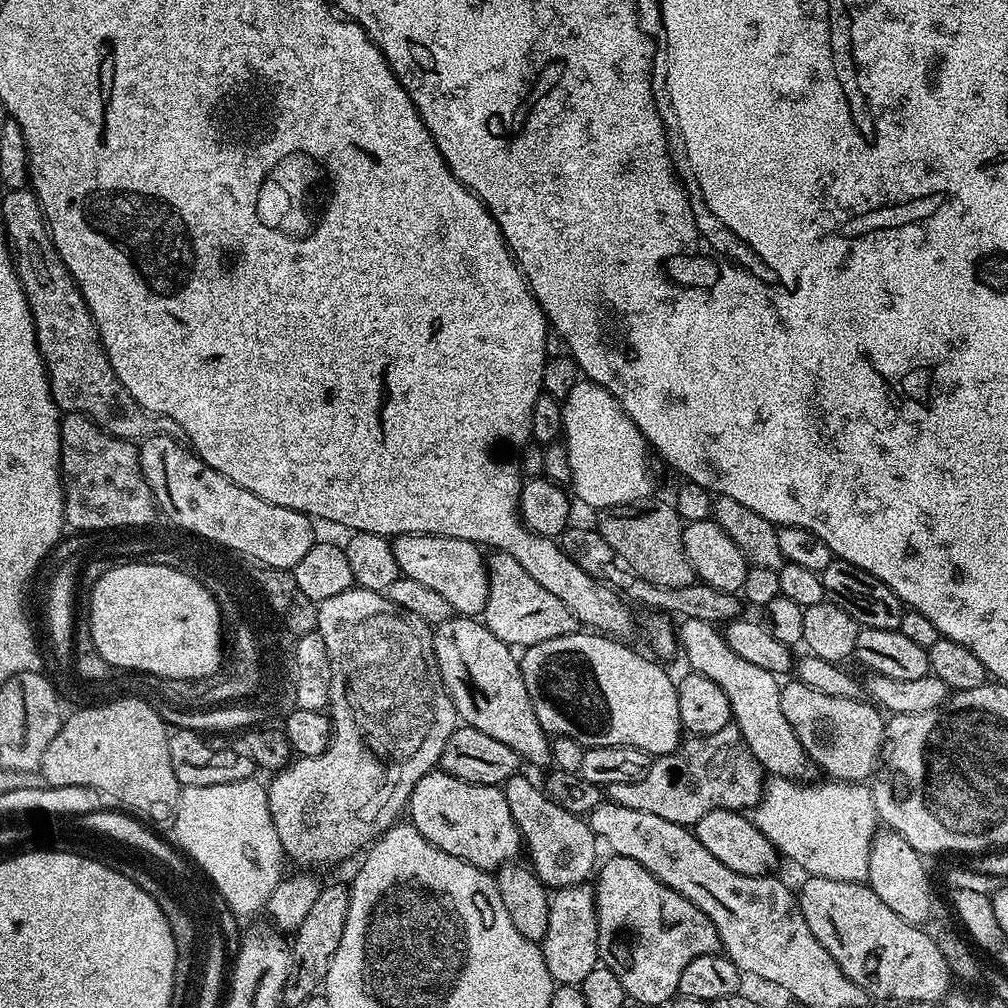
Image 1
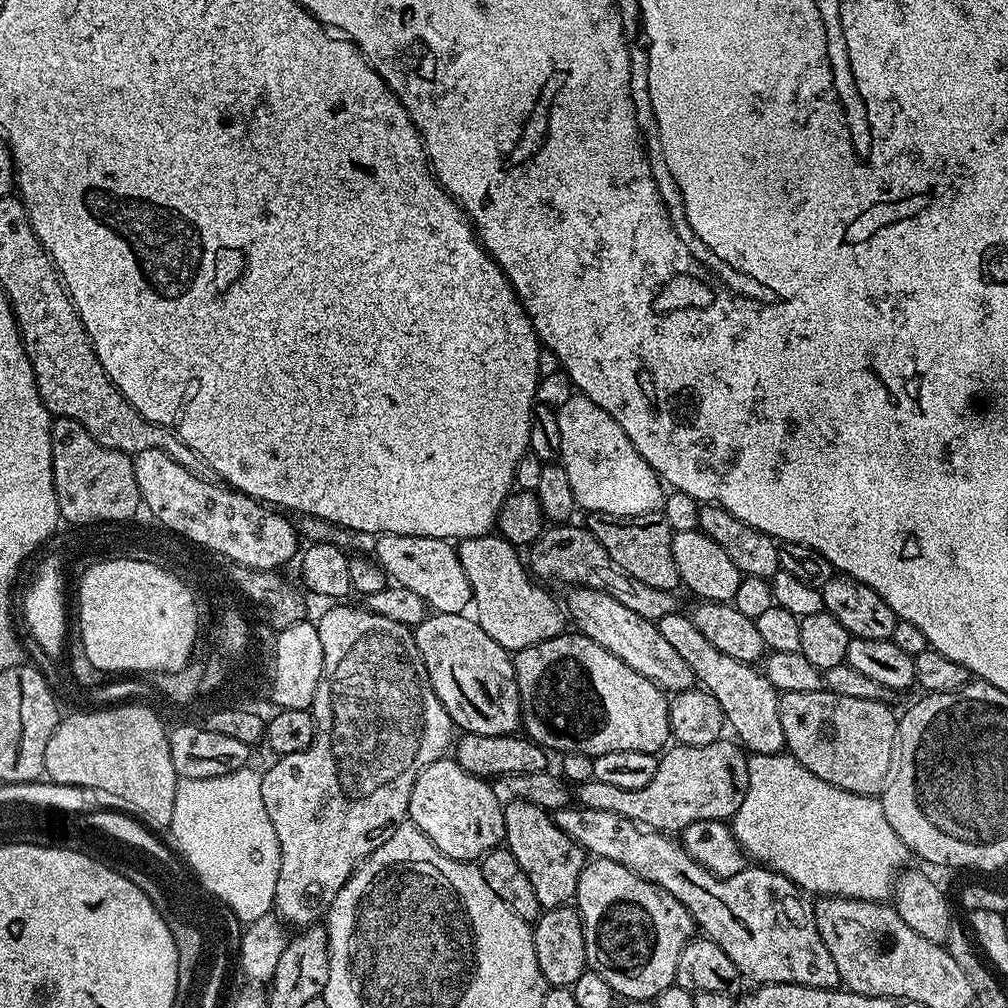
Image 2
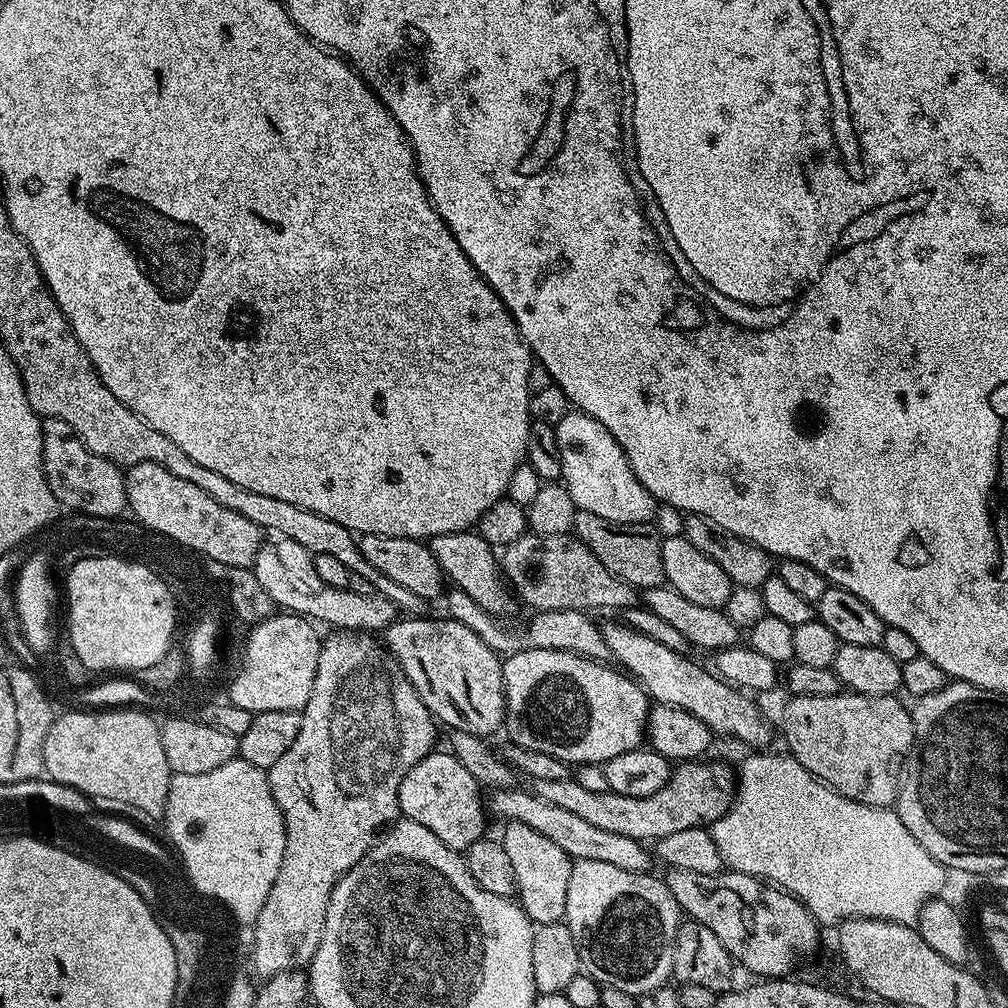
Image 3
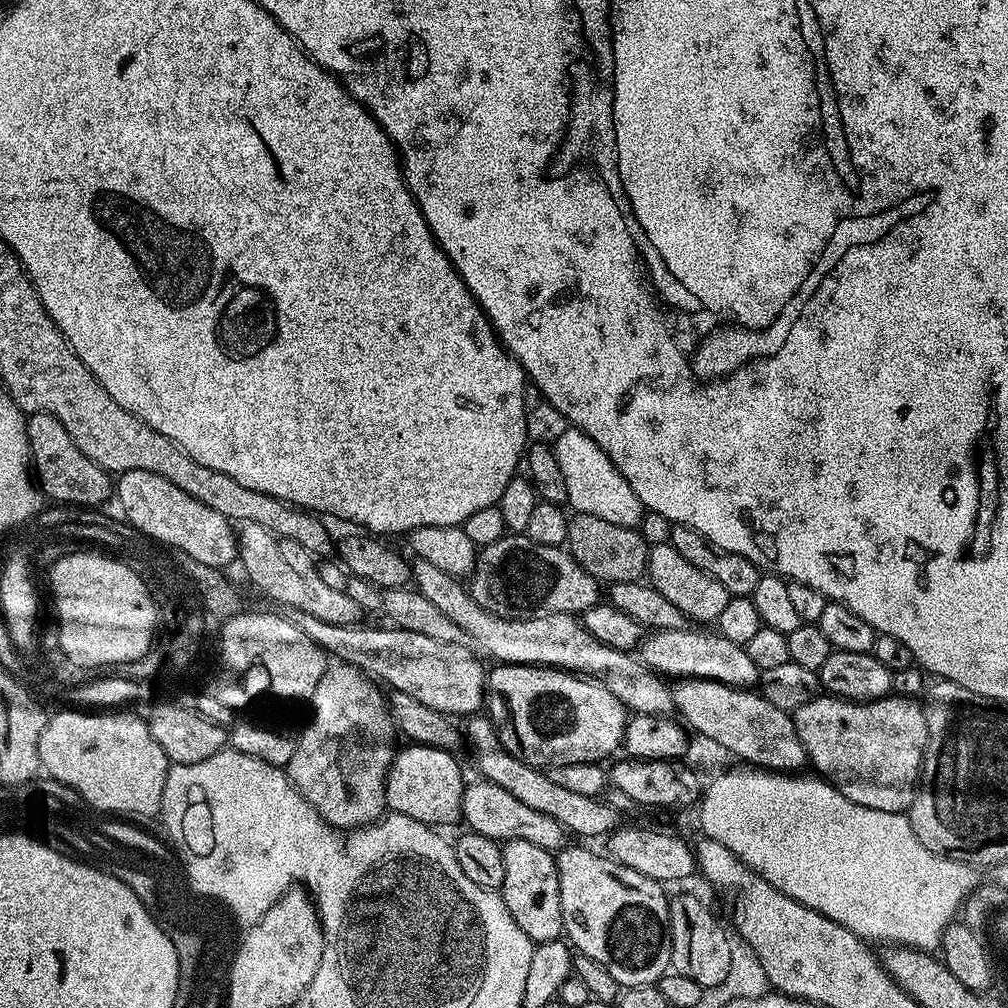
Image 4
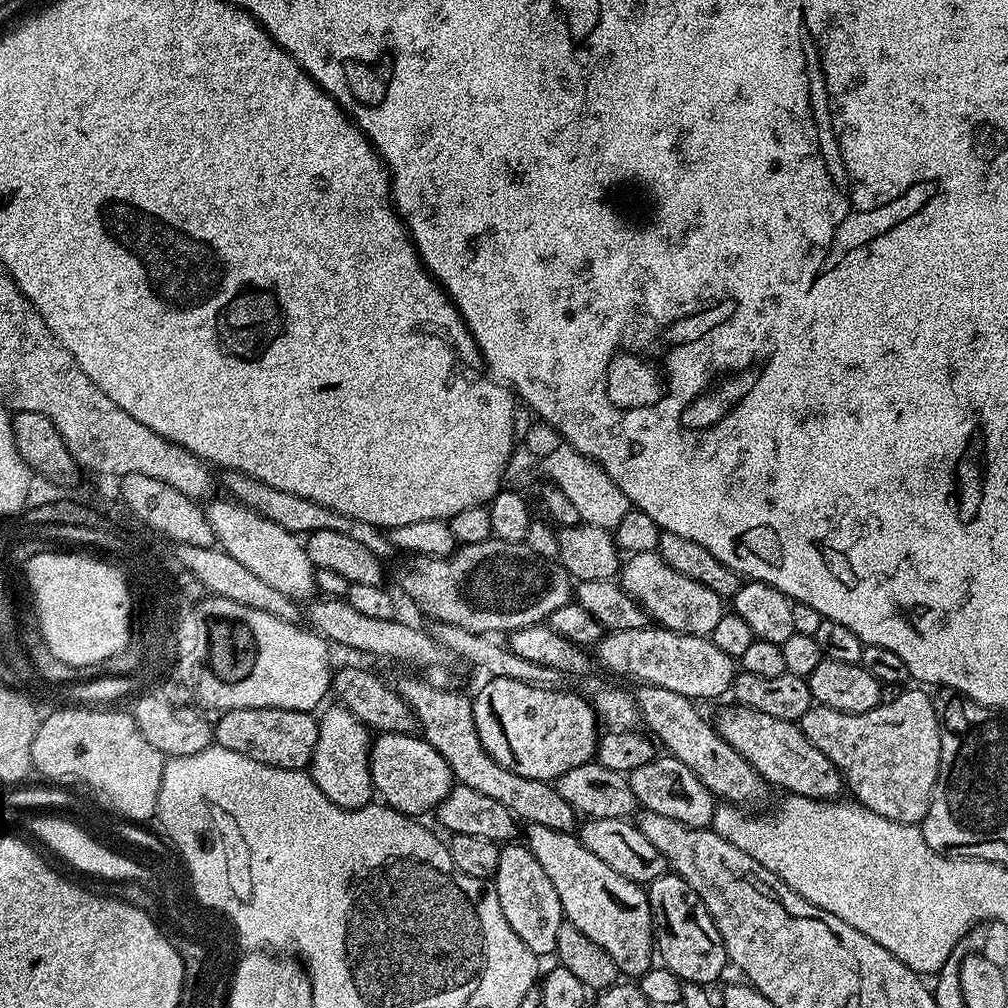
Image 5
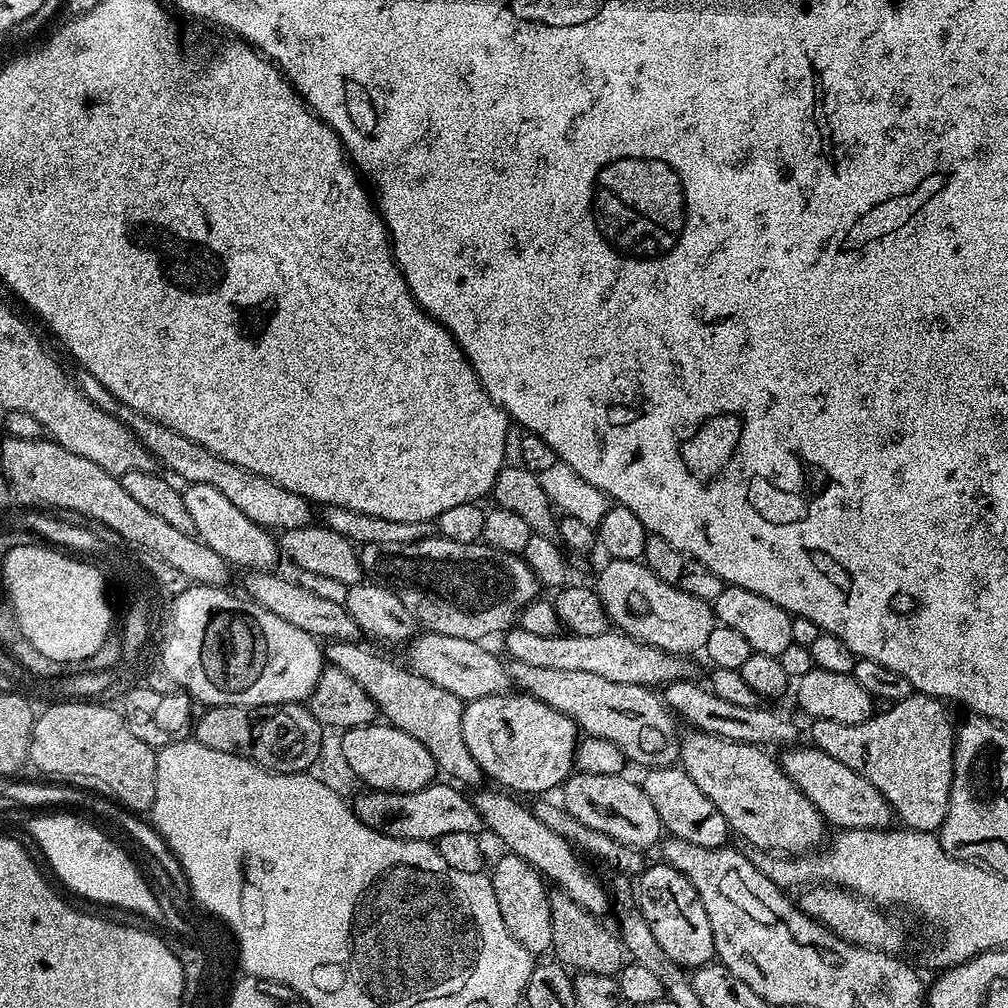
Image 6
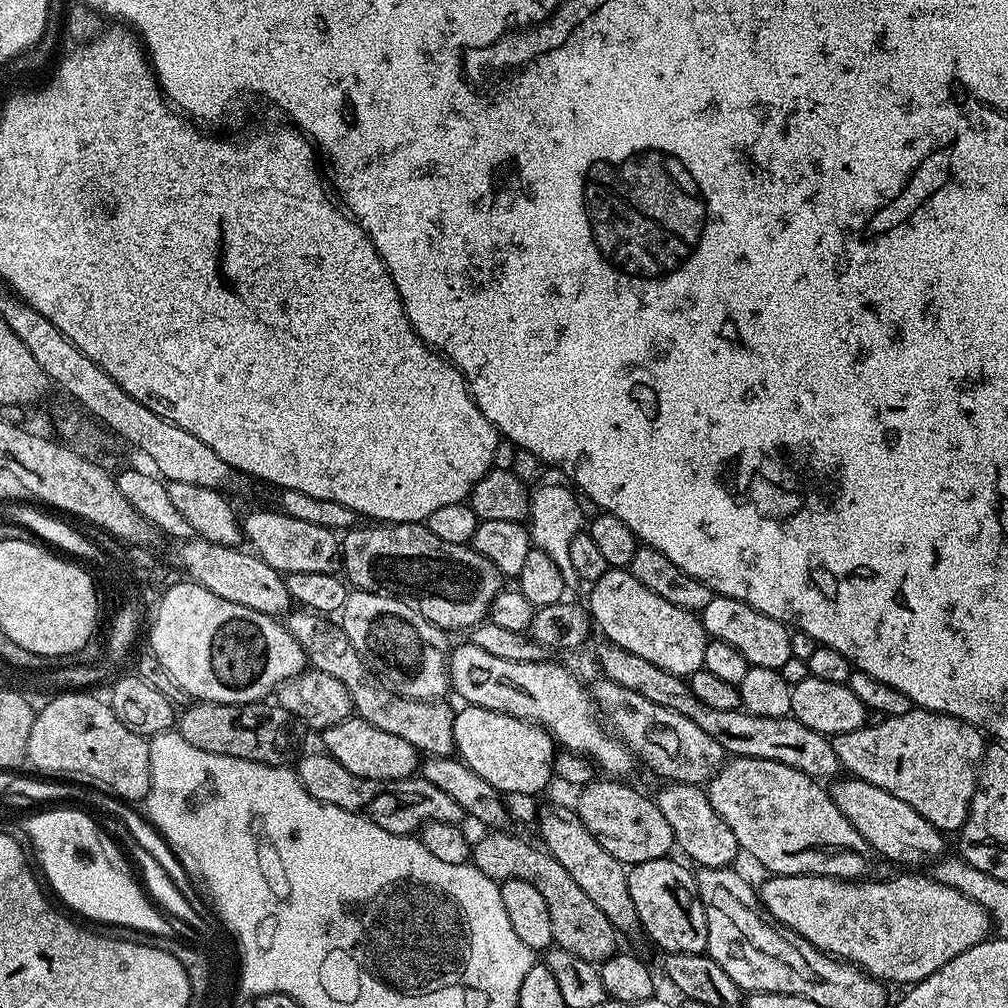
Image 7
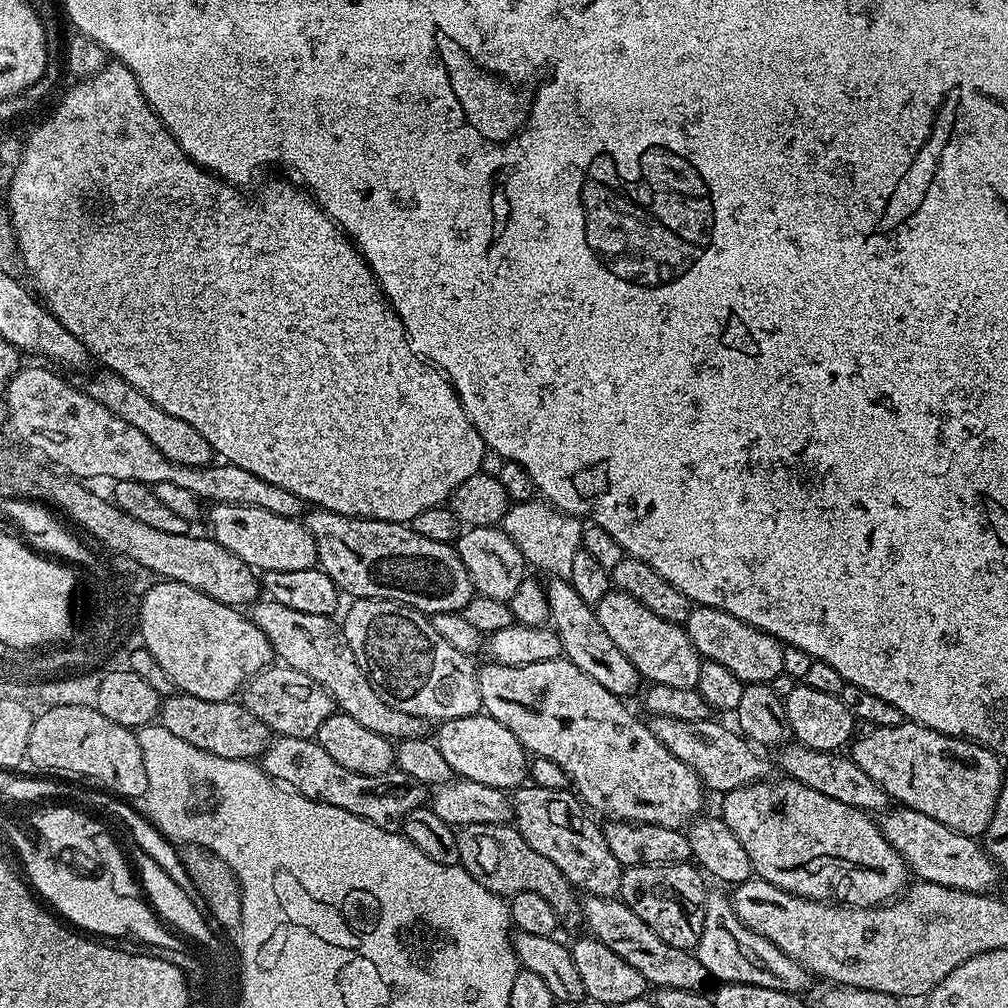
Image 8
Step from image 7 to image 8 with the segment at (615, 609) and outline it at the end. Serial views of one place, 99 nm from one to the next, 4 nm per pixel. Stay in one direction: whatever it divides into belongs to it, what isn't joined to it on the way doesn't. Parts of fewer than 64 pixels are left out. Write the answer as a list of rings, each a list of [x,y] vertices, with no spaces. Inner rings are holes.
[[[615,590],[608,591],[594,605],[594,611],[598,622],[602,622],[602,630],[606,630],[614,646],[634,662],[645,681],[675,688],[696,687],[702,657],[681,625],[658,618],[658,614],[654,614],[654,610],[646,610],[638,598],[630,598],[630,594]]]

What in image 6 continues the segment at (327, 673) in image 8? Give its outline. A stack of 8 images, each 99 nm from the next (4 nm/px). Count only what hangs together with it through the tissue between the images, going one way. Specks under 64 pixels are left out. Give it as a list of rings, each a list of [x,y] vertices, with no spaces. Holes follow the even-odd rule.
[[[337,640],[329,643],[326,648],[327,663],[333,668],[343,670],[345,674],[350,674],[350,678],[354,678],[354,682],[358,682],[358,686],[362,686],[362,690],[366,690],[369,698],[376,703],[377,713],[387,723],[402,730],[402,734],[410,734],[410,738],[422,742],[422,746],[426,746],[426,750],[430,750],[430,758],[434,758],[437,769],[443,775],[445,772],[448,775],[445,777],[449,781],[460,786],[465,786],[464,784],[483,785],[486,780],[484,772],[478,766],[474,754],[470,754],[470,746],[466,746],[466,738],[462,738],[462,714],[464,713],[465,701],[450,694],[450,690],[442,690],[442,686],[434,686],[434,682],[422,678],[403,663],[400,663],[401,665],[395,664],[394,661],[387,660],[386,657],[379,656],[378,653],[371,652],[370,649],[363,648],[362,645],[363,643],[353,640],[350,642]]]

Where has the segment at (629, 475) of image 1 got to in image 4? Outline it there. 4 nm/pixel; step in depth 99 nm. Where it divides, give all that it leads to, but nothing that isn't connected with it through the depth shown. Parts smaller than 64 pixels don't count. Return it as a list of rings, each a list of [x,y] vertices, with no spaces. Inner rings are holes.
[[[569,427],[558,442],[553,445],[553,452],[564,475],[569,507],[575,513],[590,513],[614,525],[627,528],[639,527],[640,520],[646,511],[630,484],[626,482],[605,451],[579,428]]]

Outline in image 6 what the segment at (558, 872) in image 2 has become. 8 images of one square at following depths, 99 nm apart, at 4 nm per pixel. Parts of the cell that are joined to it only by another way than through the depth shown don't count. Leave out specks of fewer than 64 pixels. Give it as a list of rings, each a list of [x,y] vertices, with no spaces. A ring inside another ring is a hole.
[[[511,854],[504,857],[490,868],[494,898],[498,898],[498,910],[502,910],[502,922],[506,922],[506,930],[526,946],[533,954],[548,952],[552,947],[552,931],[550,930],[550,888],[540,872],[530,866],[522,858]]]

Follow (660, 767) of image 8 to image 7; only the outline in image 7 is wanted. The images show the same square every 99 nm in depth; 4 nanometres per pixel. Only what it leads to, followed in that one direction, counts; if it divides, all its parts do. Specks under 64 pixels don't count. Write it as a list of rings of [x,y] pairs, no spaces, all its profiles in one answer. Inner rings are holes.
[[[464,642],[451,649],[448,657],[448,678],[453,693],[464,699],[465,705],[474,708],[485,708],[502,714],[510,714],[519,720],[529,720],[531,724],[539,724],[551,734],[553,741],[561,749],[576,752],[580,756],[586,756],[595,764],[601,773],[612,778],[624,778],[634,765],[632,752],[624,744],[619,736],[613,734],[606,727],[605,721],[598,715],[596,701],[593,700],[591,691],[580,685],[580,680],[568,668],[560,664],[548,664],[547,659],[538,662],[506,662],[506,658],[497,658],[487,650],[478,650],[470,642]]]

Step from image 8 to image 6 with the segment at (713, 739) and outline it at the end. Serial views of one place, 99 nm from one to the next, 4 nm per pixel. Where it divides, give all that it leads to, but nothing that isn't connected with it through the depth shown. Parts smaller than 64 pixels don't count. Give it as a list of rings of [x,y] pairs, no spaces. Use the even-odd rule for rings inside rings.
[[[513,659],[507,661],[506,667],[509,681],[521,693],[546,702],[546,706],[554,706],[554,710],[570,717],[581,733],[614,742],[625,761],[632,763],[633,760],[644,770],[671,768],[679,761],[682,736],[679,731],[676,733],[677,721],[663,699],[652,693],[655,691],[651,687],[630,682],[609,682],[599,674],[583,670],[529,666]]]

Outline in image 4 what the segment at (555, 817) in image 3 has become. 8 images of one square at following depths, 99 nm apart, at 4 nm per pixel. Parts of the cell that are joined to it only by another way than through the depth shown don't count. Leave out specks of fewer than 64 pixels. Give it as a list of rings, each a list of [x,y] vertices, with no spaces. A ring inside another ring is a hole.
[[[483,778],[469,783],[464,790],[460,815],[467,831],[486,834],[491,840],[521,840],[522,842],[534,842],[534,846],[542,846],[542,850],[556,854],[561,848],[567,848],[570,844],[569,833],[550,814],[542,814],[539,810],[533,810],[525,806],[510,794],[510,790],[502,790],[502,786],[494,786],[494,782]]]

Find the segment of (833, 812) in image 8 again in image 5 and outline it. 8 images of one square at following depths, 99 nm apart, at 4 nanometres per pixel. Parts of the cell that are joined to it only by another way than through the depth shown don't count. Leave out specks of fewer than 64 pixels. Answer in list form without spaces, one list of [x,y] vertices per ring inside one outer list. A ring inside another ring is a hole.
[[[640,684],[637,689],[634,695],[643,725],[648,726],[647,731],[661,745],[664,743],[668,747],[665,749],[670,755],[690,766],[690,770],[694,770],[694,774],[698,774],[700,781],[712,791],[712,795],[721,801],[745,810],[759,809],[756,807],[770,793],[768,781],[763,780],[754,766],[750,766],[750,762],[746,762],[746,758],[742,758],[742,754],[738,754],[738,750],[734,750],[734,746],[720,736],[711,719],[704,720],[693,700],[682,694],[674,694],[674,690],[665,690],[663,686]]]

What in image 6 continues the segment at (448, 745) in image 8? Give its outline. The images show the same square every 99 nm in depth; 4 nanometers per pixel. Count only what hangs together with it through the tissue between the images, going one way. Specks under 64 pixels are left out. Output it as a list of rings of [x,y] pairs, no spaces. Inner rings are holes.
[[[516,690],[469,700],[462,714],[462,738],[489,781],[512,794],[548,794],[574,771],[578,729],[566,714]]]

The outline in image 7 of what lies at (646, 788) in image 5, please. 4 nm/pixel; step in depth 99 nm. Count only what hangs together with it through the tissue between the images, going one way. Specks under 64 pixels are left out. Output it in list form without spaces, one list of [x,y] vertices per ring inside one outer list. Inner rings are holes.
[[[668,782],[663,787],[660,793],[655,793],[654,799],[658,810],[662,810],[666,817],[666,822],[670,822],[675,847],[681,848],[689,856],[687,859],[700,868],[727,868],[735,865],[741,846],[734,838],[734,830],[730,830],[730,826],[722,822],[718,810],[714,810],[707,791],[699,784]]]

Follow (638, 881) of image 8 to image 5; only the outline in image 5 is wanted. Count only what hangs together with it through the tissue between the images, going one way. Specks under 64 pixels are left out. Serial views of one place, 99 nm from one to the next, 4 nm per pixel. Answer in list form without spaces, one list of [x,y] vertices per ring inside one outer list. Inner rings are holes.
[[[675,874],[659,876],[658,879],[647,885],[646,891],[654,917],[654,944],[658,949],[659,959],[660,956],[664,959],[661,960],[663,967],[670,969],[681,982],[712,986],[712,983],[723,974],[724,967],[729,967],[730,961],[726,946],[722,942],[722,934],[718,930],[710,910],[706,910],[706,902],[702,902],[702,898],[698,898],[698,894],[693,888],[681,876]]]

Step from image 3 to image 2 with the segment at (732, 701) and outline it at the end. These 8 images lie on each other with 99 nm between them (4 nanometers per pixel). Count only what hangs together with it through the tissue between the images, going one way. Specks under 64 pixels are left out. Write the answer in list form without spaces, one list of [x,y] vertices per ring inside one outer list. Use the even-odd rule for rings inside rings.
[[[573,587],[566,603],[566,616],[574,623],[575,631],[580,635],[598,642],[602,650],[610,650],[614,658],[622,658],[630,670],[642,674],[642,678],[650,678],[665,693],[684,692],[697,683],[696,675],[686,666],[686,661],[674,651],[674,646],[662,638],[659,627],[651,620],[644,620],[634,610],[622,606],[615,598],[610,598],[603,590]]]

